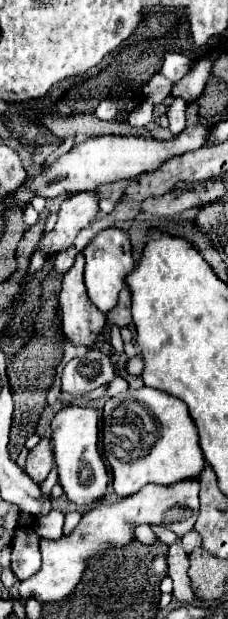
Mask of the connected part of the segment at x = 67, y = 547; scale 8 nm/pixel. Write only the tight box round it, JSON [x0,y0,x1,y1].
[19,479,199,603]

